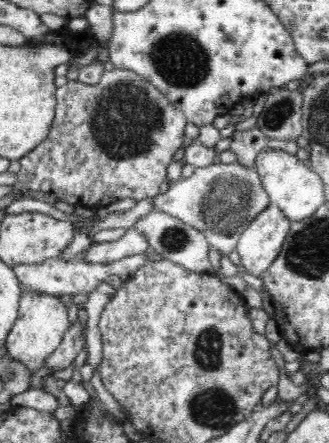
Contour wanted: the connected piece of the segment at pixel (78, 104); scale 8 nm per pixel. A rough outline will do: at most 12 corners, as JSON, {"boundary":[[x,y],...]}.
{"boundary":[[145,77],[56,88],[26,189],[106,207],[159,194],[184,113]]}

